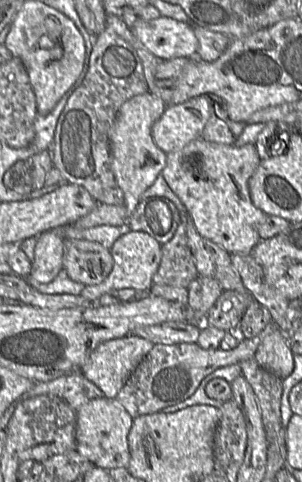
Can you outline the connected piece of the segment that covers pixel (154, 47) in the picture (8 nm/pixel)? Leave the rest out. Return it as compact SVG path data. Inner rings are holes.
M160 16L137 22L131 29L150 53L162 60L169 60L197 56L198 40L193 27L189 22Z

